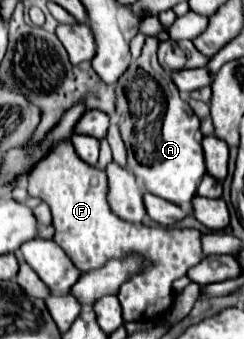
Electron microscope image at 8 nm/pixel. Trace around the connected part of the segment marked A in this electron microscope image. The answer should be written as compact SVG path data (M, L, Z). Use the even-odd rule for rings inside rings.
M148 36L140 58L130 64L130 70L126 70L116 86L116 114L120 114L120 130L128 148L128 168L136 174L138 184L168 202L190 206L206 174L200 120L188 102L180 98L174 82L170 82L170 72L160 68L156 50L158 38Z

